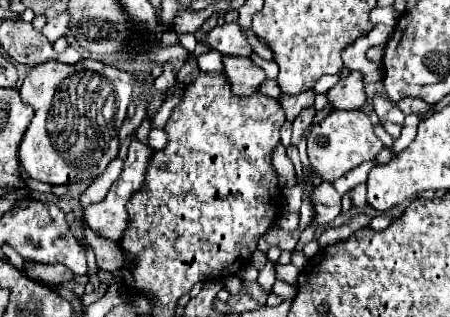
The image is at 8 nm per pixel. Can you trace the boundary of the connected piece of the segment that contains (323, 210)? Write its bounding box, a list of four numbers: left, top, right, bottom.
[297,183,341,251]

